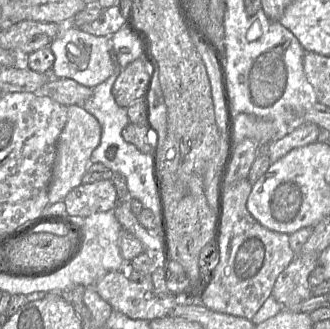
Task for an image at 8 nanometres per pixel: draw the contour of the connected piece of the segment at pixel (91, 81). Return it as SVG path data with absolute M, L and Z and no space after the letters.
M70 23L63 26L60 37L49 47L54 54L51 74L55 78L69 78L83 86L94 88L114 73L115 67L109 51L109 37L84 32Z

